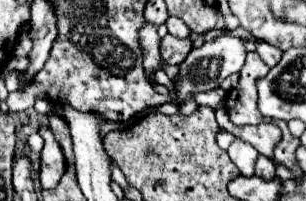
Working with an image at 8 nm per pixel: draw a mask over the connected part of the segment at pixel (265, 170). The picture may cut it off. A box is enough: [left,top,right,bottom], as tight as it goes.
[256,155,276,179]

